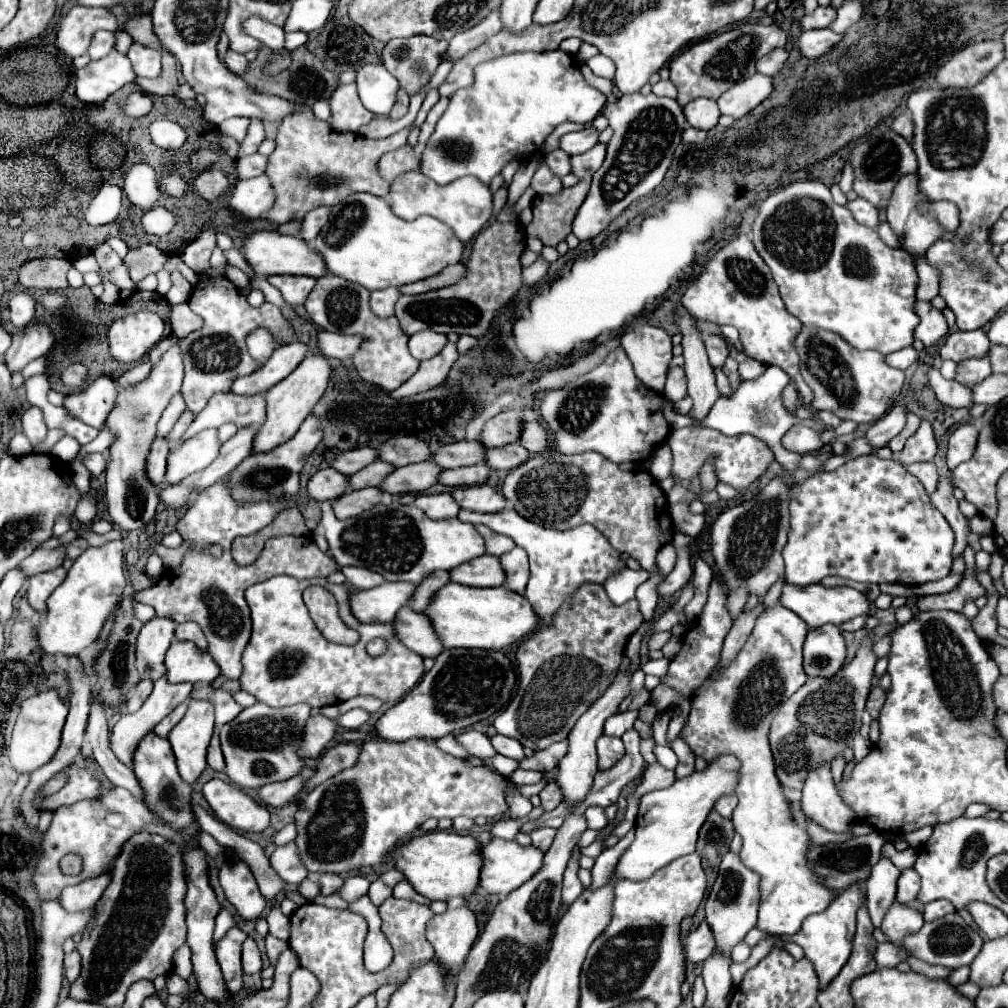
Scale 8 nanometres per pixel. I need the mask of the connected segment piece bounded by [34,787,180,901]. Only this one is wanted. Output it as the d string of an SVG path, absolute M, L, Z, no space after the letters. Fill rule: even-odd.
M120 787L106 791L98 801L80 801L68 807L60 807L54 813L50 829L42 837L42 855L38 859L38 865L34 867L34 887L38 891L40 901L56 899L66 885L76 885L84 879L92 879L106 873L114 859L120 855L122 845L134 833L140 831L158 833L174 843L180 843L180 833L164 825L158 817L152 815L152 811L142 801L138 801L130 791ZM66 853L76 853L84 859L84 869L80 875L64 875L60 871L58 861Z

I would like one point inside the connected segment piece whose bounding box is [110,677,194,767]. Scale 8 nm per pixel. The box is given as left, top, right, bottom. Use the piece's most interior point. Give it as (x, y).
(124, 738)

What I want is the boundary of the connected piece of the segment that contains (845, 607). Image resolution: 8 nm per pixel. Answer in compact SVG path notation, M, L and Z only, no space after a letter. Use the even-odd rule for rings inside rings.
M786 583L784 591L782 591L782 597L780 597L780 603L784 607L788 607L790 611L794 611L800 619L804 619L810 629L822 627L826 623L842 625L842 623L846 623L846 621L850 621L854 617L860 617L860 615L868 617L868 613L870 613L870 599L862 591L856 591L852 587L826 589L820 583L806 585L806 587L798 587L798 585Z

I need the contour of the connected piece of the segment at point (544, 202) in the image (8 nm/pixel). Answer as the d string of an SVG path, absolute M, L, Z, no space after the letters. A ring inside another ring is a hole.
M582 179L574 187L566 187L554 197L536 195L532 201L534 219L526 227L526 235L538 237L544 245L556 247L570 235L574 215L584 203L588 189L590 179Z

